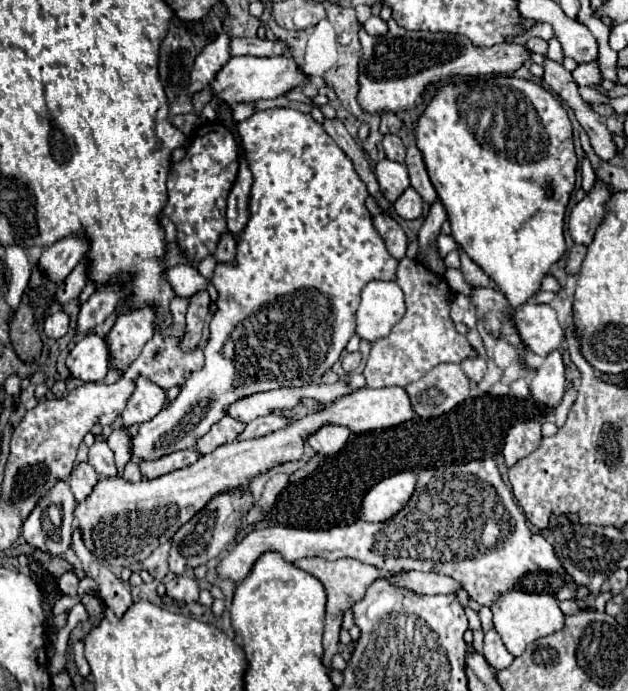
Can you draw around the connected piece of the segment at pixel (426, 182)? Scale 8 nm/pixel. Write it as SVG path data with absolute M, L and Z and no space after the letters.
M415 144L407 146L407 156L405 156L405 166L407 166L407 172L409 172L409 180L411 180L411 186L421 194L421 198L427 202L427 204L433 204L437 200L437 192L427 176L427 168L425 168L425 162L423 162L423 156L419 152L419 148Z

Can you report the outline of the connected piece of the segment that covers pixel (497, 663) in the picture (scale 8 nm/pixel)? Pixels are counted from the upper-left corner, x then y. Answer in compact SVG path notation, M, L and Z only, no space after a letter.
M489 630L485 634L485 650L483 656L487 658L487 662L495 668L495 670L503 670L513 662L513 656L507 652L507 648L503 646L499 634L495 630Z

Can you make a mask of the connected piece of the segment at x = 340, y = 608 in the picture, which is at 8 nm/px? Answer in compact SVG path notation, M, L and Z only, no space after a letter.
M301 558L297 560L297 566L309 574L313 574L315 578L319 578L327 590L327 618L325 618L325 634L323 634L323 658L321 662L331 668L331 660L337 654L337 644L339 644L339 630L341 630L341 620L343 620L343 612L349 610L355 602L359 602L365 596L367 586L381 576L381 570L371 566L371 564L363 564L359 560L349 560L349 558L341 558L341 560L325 560L325 558Z

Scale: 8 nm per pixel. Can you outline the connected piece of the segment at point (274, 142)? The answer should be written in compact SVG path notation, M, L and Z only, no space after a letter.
M273 108L273 110L263 110L255 112L249 120L239 122L239 136L253 172L253 186L249 194L249 220L245 228L237 234L237 254L235 254L235 264L225 264L219 262L215 266L213 274L213 284L217 288L217 310L211 318L209 324L209 340L205 346L205 366L185 380L185 386L181 388L179 396L169 402L153 420L143 422L133 430L131 436L131 454L139 460L157 460L161 456L167 456L169 452L193 448L195 440L199 440L203 434L209 432L209 428L225 416L225 408L233 404L235 400L243 396L251 396L257 392L273 390L273 388L291 388L291 386L305 386L311 382L317 382L341 356L343 348L347 346L349 338L355 334L355 312L359 306L359 294L361 288L371 282L371 280L395 280L395 270L397 270L397 260L387 252L383 238L373 226L373 218L369 210L365 208L365 198L369 196L367 184L359 178L359 174L353 168L353 162L349 156L335 144L335 140L323 130L319 122L311 118L311 114L293 110L293 108Z

